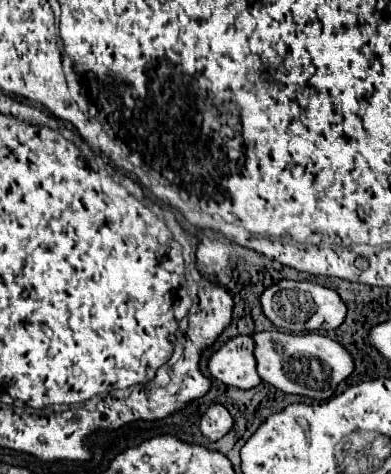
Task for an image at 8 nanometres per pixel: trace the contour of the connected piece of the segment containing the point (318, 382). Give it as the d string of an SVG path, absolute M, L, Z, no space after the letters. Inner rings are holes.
M279 330L257 332L255 340L255 360L257 372L263 382L275 386L285 394L297 394L313 400L329 400L335 388L353 372L355 364L351 354L333 338L323 334L285 334Z

